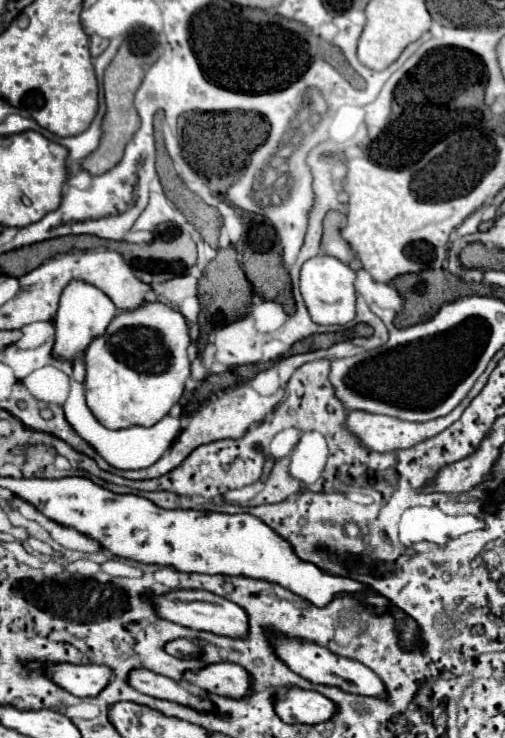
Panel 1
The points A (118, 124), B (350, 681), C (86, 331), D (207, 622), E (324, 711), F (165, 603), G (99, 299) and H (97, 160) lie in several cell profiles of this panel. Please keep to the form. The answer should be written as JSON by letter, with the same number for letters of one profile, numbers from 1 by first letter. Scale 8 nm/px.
{"A":1,"B":2,"C":3,"D":4,"E":5,"F":4,"G":3,"H":1}

